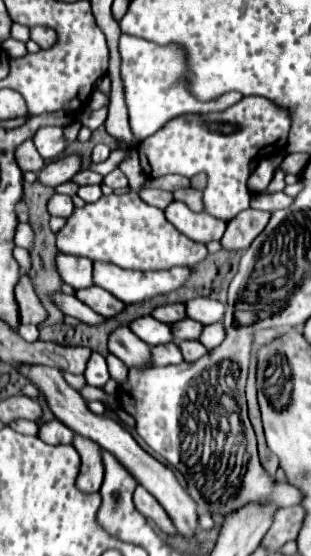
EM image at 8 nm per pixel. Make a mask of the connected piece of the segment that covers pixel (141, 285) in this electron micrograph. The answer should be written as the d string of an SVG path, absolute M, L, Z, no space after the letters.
M106 261L94 263L94 285L110 291L124 303L140 303L154 295L170 293L182 287L188 275L190 275L188 267L142 273L142 271L122 269Z

